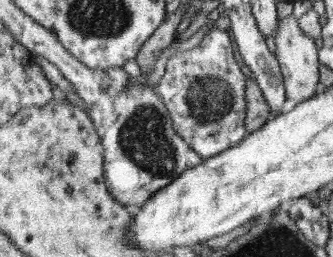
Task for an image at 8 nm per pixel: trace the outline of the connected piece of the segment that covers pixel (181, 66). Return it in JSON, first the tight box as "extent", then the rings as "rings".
{"extent":[151,26,249,159],"rings":[[[217,26],[211,27],[196,48],[173,53],[168,58],[165,74],[160,82],[151,87],[153,91],[157,91],[163,97],[166,107],[170,109],[178,135],[182,136],[182,139],[205,159],[237,146],[247,136],[246,119],[249,118],[249,114],[246,112],[246,88],[245,74],[239,70],[235,56],[233,56],[231,38],[227,31]]]}

